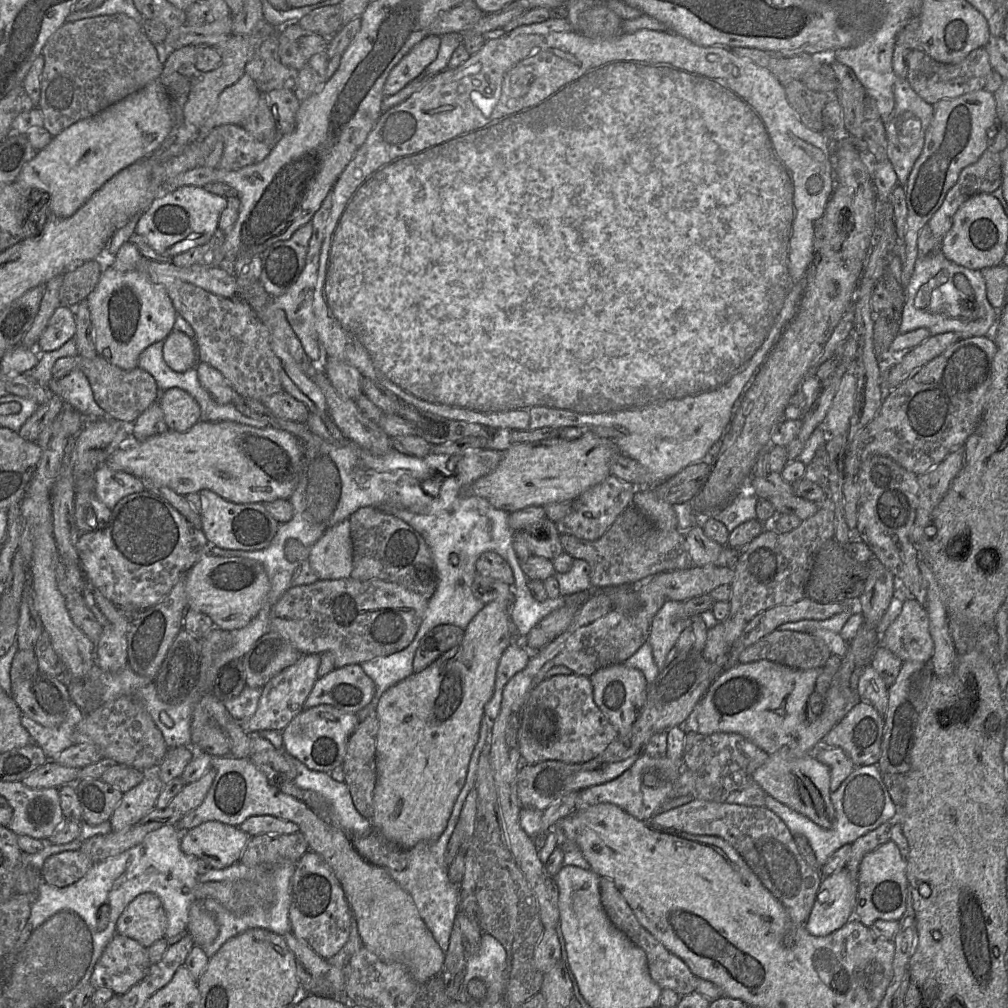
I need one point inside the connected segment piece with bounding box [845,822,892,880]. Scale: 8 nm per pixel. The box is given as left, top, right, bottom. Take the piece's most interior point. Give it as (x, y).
(870, 841)

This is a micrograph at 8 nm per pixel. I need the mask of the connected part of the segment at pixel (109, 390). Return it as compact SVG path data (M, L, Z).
M79 354L60 358L52 368L52 379L58 380L74 369L79 369L86 375L95 401L107 416L127 425L132 425L146 409L158 400L161 394L154 378L145 370L139 367L123 370L100 355L92 359Z

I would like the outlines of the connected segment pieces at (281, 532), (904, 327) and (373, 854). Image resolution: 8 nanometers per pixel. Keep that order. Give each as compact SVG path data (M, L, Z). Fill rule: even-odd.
M313 436L313 438L308 441L300 442L303 443L303 453L299 471L299 480L295 491L288 499L293 507L293 517L290 521L279 525L277 533L271 543L266 548L257 551L225 550L209 545L208 553L213 554L214 556L238 556L260 563L265 569L270 582L270 590L258 614L245 627L240 628L237 631L230 631L232 633L231 646L227 650L219 653L213 660L212 665L208 668L208 672L206 674L206 685L208 690L212 688L212 693L215 677L219 670L225 664L234 659L242 659L255 642L269 631L270 613L280 597L292 587L309 585L318 580L309 564L309 553L311 547L325 533L325 531L339 522L348 519L351 514L362 507L374 507L387 514L393 516L396 515L422 536L431 551L437 568L438 585L434 594L428 601L428 606L413 641L402 651L388 656L376 657L360 664L363 672L374 682L375 695L374 699L367 707L358 713L355 713L358 716L359 721L363 721L370 713L376 712L377 701L387 689L414 673L413 659L416 649L423 636L429 630L441 624L455 625L464 630L471 619L484 607L485 603L478 600L471 589L475 574L477 573L476 561L482 553L497 553L509 564L513 572L514 583L510 586L513 594L510 619L516 639L519 639L520 637L525 638L536 624L554 610L565 605L579 608L587 598L594 593L579 592L569 596L559 596L556 599L547 598L542 602L535 600L527 588L528 579L521 568L521 562L513 548L512 539L515 531L513 531L508 524L508 516L511 513L493 507L485 498L479 496L462 496L463 488L467 487L477 479L489 474L497 467L503 457L504 451L475 448L468 449L460 455L448 456L430 452L423 458L417 458L399 453L394 449L391 449L385 455L376 456L351 442L336 445L323 440L318 436Z
M938 249L916 260L913 274L906 287L906 301L902 309L899 333L927 328L931 335L955 332L960 338L991 335L1000 317L1000 310L991 305L986 294L985 279L979 270L972 270L948 260ZM956 274L963 274L978 299L980 310L968 315L968 295L954 283Z
M485 716L482 717L478 740L469 761L466 782L455 801L446 829L436 841L419 842L411 849L404 849L390 843L376 832L370 819L364 818L356 810L349 788L344 782L332 779L328 773L311 770L297 758L284 753L287 760L296 769L294 783L301 789L315 791L324 797L326 801L325 810L319 812L319 815L331 825L342 830L349 839L354 840L355 850L364 860L384 868L398 885L409 893L421 918L444 953L449 948L451 931L459 912L459 886L449 880L445 851L459 820L466 797L474 788L478 760L485 743L489 742L492 724L494 721Z

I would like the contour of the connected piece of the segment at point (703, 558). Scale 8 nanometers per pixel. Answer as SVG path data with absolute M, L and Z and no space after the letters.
M695 525L684 533L687 550L693 561L694 566L703 567L715 565L722 551L722 545L708 538L701 525Z

